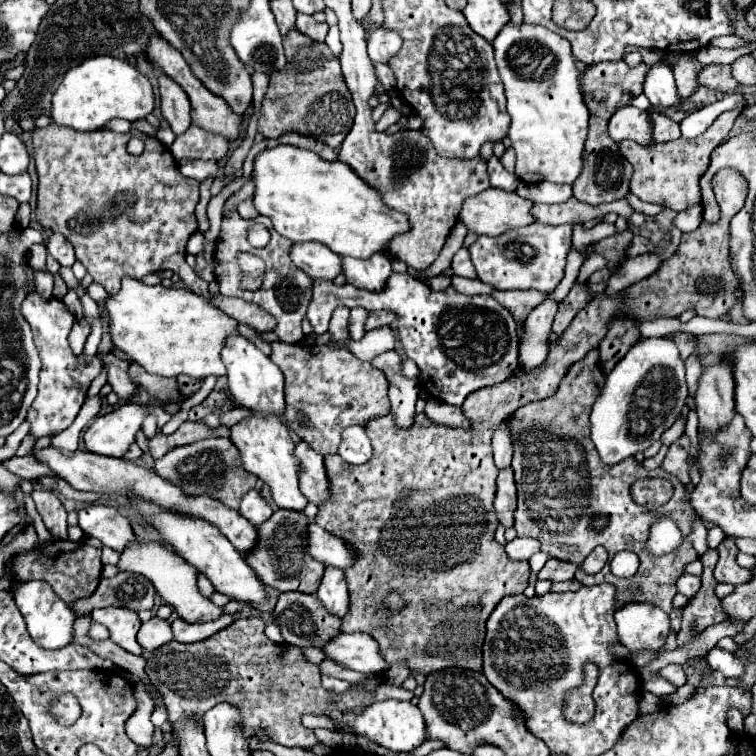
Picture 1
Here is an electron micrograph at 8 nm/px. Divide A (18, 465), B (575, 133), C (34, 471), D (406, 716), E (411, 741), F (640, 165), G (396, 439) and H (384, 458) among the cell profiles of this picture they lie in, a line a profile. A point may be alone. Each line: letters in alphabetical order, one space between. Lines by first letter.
A C
B
D E
F
G H

